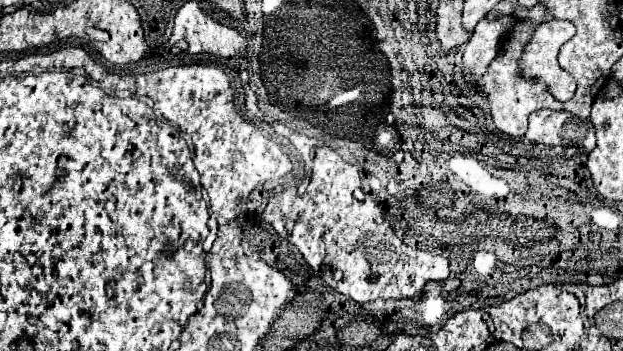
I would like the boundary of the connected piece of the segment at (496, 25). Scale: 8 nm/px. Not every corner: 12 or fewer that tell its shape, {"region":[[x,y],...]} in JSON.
{"region":[[516,18],[478,22],[464,48],[462,76],[478,86]]}

